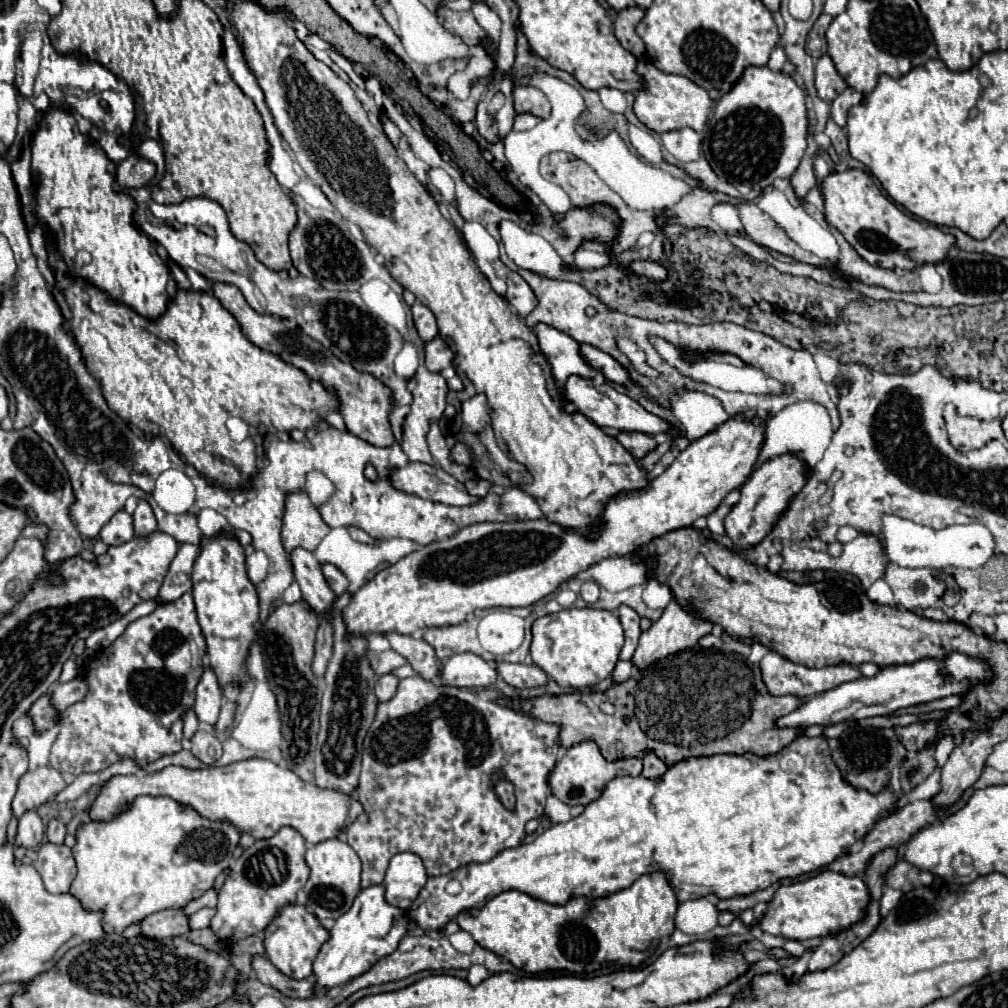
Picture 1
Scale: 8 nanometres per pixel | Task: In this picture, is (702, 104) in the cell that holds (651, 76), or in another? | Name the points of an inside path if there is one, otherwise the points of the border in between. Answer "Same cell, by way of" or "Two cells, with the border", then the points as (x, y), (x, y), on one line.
Same cell, by way of (663, 82), (685, 104)

